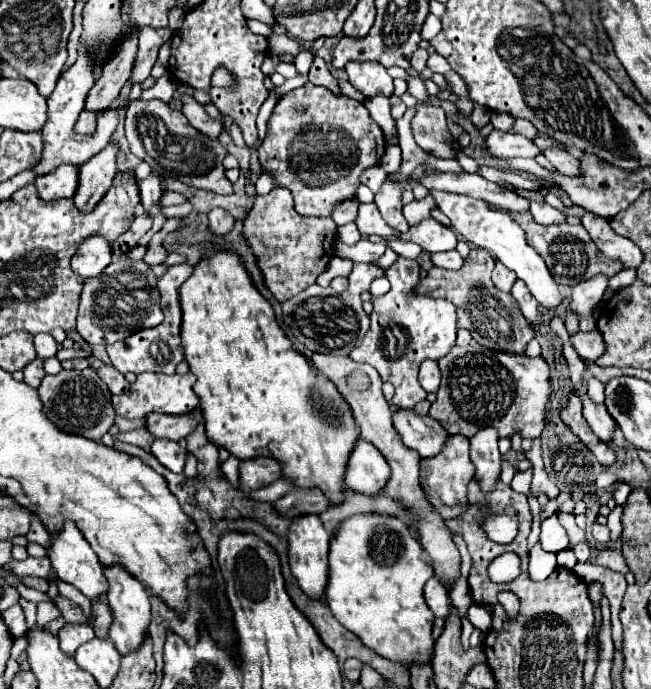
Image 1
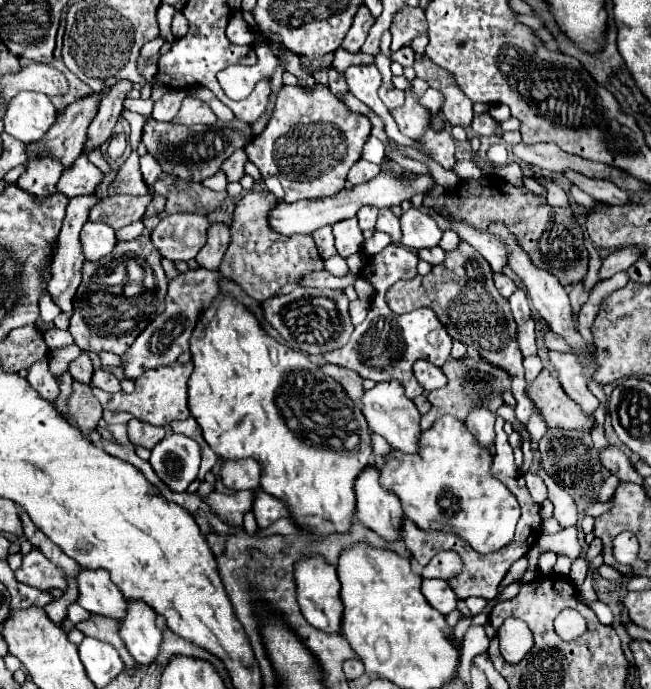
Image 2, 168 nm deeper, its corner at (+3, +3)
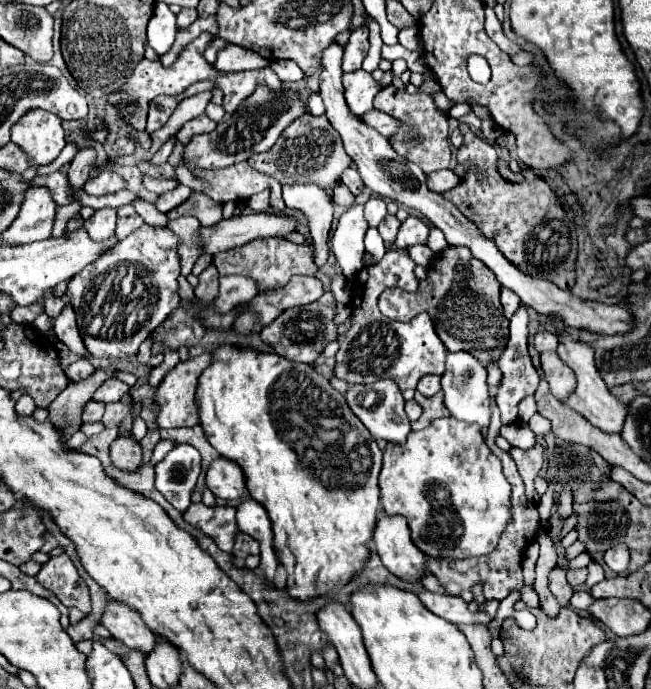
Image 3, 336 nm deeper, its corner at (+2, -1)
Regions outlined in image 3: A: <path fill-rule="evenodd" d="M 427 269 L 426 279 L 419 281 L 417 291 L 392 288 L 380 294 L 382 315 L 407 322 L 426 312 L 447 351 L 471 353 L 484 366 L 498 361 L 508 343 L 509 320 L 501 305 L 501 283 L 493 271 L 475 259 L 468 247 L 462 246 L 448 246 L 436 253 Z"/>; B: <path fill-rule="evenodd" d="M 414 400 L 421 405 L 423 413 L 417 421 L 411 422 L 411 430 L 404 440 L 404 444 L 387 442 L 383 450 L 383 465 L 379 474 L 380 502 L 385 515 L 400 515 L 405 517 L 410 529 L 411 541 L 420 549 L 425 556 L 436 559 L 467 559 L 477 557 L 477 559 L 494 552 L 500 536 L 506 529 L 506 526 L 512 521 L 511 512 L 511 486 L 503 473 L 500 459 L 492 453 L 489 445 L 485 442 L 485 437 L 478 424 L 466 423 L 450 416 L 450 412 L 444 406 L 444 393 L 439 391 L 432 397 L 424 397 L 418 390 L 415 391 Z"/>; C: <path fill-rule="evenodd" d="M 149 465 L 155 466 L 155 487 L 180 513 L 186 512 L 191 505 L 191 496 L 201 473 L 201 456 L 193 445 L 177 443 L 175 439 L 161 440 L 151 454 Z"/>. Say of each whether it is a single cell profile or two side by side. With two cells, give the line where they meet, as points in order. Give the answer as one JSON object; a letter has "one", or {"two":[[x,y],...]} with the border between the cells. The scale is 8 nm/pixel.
{"A":"one","B":{"two":[[450,416],[436,418],[420,430],[411,430]]},"C":{"two":[[177,444],[165,455],[154,465]]}}

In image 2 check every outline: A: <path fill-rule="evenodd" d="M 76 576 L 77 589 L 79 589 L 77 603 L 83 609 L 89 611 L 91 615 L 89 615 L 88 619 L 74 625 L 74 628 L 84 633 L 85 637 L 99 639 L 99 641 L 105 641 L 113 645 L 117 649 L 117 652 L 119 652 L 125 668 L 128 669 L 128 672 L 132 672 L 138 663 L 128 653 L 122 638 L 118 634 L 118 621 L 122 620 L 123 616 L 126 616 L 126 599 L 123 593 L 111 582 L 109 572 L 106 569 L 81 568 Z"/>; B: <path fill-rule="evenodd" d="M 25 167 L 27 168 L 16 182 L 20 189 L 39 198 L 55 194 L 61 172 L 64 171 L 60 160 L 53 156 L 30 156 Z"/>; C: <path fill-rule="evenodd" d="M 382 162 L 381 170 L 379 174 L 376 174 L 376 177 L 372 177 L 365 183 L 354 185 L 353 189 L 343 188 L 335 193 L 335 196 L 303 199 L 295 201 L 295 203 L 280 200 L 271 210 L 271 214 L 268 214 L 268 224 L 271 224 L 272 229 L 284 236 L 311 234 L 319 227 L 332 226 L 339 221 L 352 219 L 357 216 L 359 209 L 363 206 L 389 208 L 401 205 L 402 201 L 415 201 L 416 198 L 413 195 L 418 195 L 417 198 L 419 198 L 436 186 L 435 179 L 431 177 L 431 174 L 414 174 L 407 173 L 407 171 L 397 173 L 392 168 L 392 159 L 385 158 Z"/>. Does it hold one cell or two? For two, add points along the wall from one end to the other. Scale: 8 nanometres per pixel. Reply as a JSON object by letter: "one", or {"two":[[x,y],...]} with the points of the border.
{"A":{"two":[[91,613],[108,616],[117,621]]},"B":"one","C":"one"}

